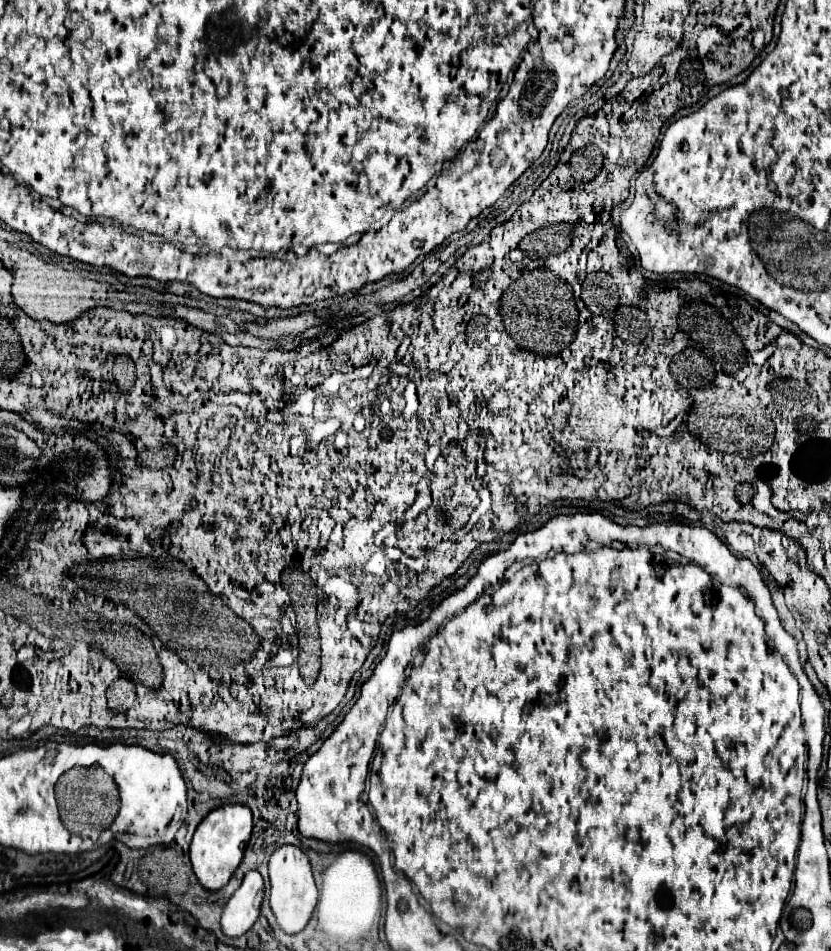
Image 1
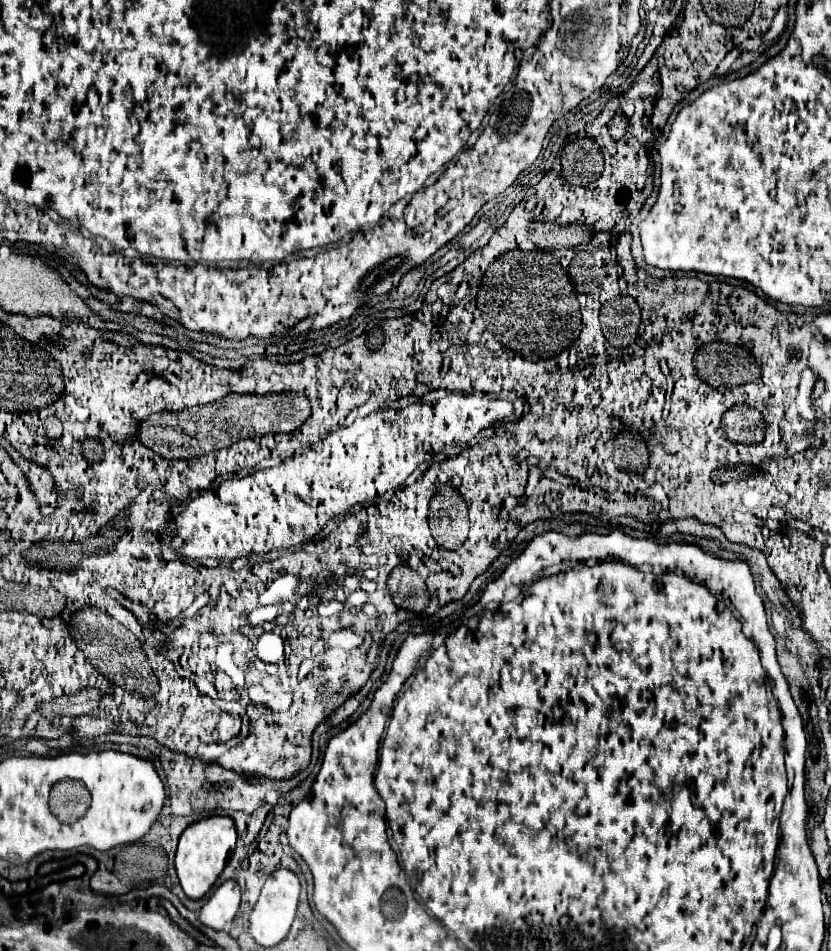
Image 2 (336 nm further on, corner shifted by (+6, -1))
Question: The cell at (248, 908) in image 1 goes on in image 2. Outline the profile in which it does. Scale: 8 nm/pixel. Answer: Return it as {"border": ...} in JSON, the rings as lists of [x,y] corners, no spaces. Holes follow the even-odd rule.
{"border":[[[235,880],[223,882],[215,894],[205,902],[199,912],[199,920],[213,930],[229,930],[233,918],[241,906],[241,888]]]}

